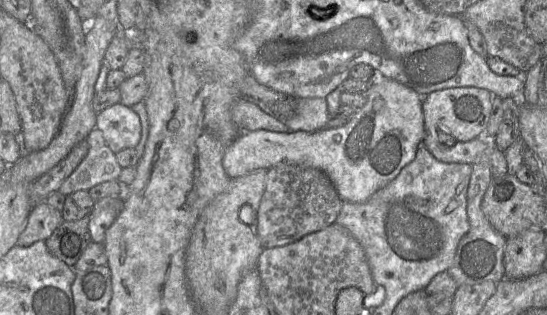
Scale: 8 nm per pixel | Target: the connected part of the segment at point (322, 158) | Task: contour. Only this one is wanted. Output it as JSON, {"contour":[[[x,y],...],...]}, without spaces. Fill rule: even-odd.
{"contour":[[[378,76],[372,81],[366,97],[365,105],[341,127],[313,132],[255,130],[241,133],[225,149],[224,171],[234,179],[279,165],[316,168],[331,179],[342,201],[366,202],[413,161],[426,135],[422,96],[410,87]]]}

